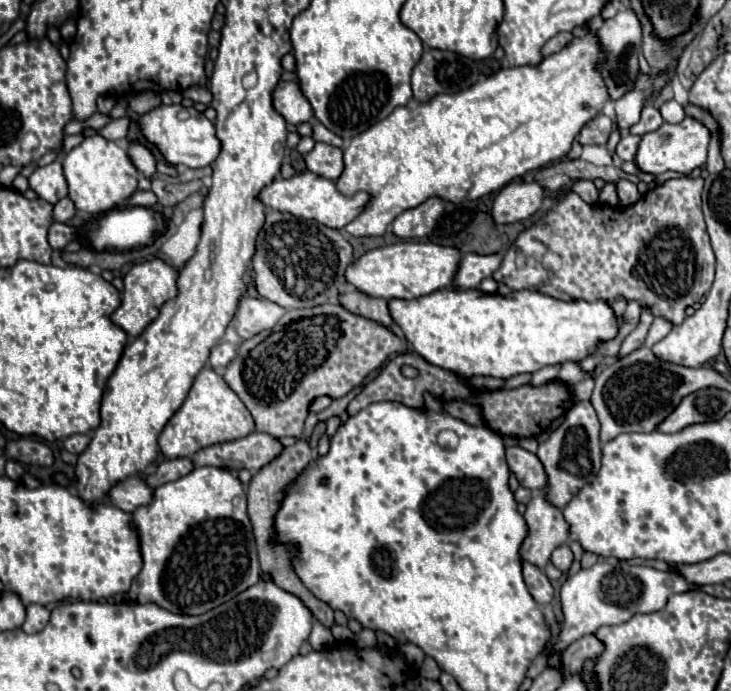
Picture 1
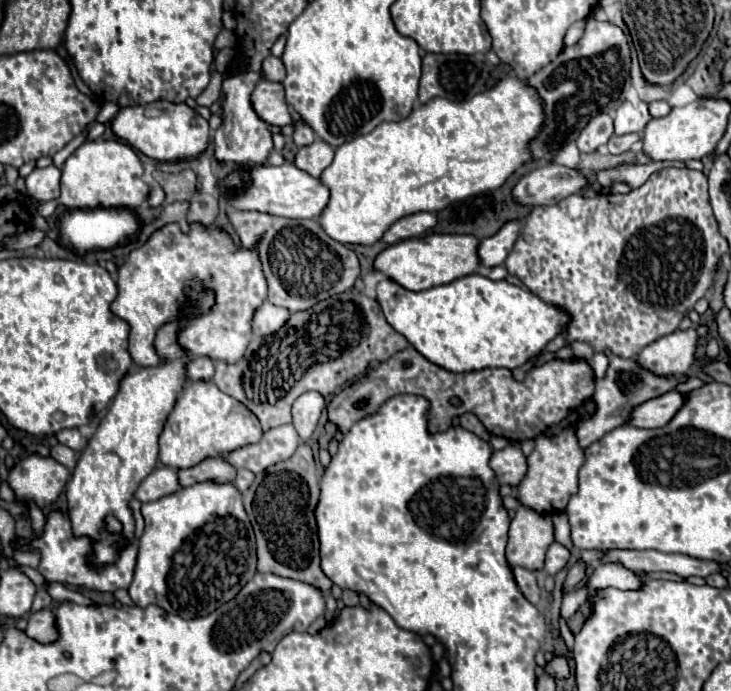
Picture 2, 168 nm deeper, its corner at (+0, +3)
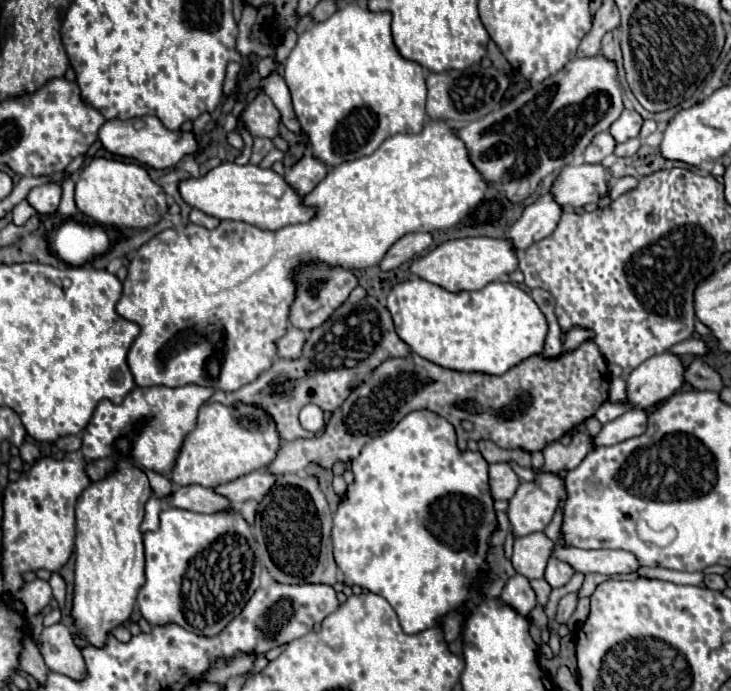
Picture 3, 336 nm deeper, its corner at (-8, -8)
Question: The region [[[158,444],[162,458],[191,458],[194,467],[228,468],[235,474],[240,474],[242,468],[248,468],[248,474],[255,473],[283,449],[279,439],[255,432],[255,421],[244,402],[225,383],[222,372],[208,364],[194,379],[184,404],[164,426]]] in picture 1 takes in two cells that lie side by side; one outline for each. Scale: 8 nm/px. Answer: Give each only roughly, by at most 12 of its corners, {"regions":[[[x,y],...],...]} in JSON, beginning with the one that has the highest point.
{"regions":[[[204,366],[158,437],[191,458],[255,431],[220,370]],[[252,431],[201,448],[194,467],[253,474],[282,453],[279,439]]]}

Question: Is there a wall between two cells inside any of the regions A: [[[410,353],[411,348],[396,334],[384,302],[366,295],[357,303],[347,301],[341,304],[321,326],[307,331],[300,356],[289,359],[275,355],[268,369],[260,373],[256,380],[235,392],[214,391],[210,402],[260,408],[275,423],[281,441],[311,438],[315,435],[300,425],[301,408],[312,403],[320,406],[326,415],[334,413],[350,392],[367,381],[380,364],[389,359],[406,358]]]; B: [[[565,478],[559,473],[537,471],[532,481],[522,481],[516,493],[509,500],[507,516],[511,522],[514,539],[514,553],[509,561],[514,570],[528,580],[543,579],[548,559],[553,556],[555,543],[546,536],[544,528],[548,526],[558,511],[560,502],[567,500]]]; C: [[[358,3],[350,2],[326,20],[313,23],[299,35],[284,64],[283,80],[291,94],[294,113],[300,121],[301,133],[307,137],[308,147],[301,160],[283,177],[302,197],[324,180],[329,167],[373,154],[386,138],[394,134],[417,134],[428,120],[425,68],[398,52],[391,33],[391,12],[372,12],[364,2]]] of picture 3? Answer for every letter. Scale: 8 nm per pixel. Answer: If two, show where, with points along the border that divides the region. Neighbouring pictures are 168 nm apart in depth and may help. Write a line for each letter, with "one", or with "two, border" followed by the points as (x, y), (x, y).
A: one
B: two, border (542, 531), (534, 531), (515, 537)
C: two, border (307, 147), (317, 157), (328, 167)

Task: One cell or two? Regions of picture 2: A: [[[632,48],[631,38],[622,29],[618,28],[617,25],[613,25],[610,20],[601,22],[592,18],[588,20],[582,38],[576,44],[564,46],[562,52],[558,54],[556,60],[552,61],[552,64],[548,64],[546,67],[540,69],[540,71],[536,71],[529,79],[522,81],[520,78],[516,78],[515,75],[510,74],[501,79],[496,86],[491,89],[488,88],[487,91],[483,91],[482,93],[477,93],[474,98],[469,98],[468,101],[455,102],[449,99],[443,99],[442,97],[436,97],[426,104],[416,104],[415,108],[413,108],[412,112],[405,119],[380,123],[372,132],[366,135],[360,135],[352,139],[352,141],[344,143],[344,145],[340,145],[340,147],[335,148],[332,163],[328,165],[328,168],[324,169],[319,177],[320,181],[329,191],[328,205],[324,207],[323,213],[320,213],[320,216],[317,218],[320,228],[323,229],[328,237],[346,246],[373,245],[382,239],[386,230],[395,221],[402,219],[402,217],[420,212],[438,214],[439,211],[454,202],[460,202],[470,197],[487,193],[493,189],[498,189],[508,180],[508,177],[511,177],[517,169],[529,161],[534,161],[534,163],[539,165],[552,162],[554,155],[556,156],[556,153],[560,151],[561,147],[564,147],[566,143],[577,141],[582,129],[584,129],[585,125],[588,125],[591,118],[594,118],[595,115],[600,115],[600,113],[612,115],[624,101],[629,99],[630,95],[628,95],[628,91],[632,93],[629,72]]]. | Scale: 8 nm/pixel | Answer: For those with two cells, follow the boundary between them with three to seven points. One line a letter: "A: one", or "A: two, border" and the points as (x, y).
A: two, border (524, 81), (538, 94), (543, 110), (542, 126), (528, 146), (531, 160)

